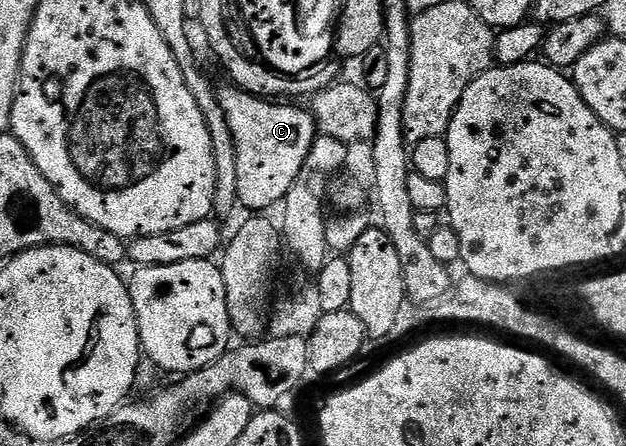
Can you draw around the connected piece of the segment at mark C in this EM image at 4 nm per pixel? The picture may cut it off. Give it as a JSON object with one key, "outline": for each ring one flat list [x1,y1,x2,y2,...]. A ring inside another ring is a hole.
{"outline":[[234,85,218,88,219,104,225,113,237,157,237,197,251,213,282,204,301,173,309,149,317,136,315,116,299,105,259,98],[291,106,291,107,286,107]]}

